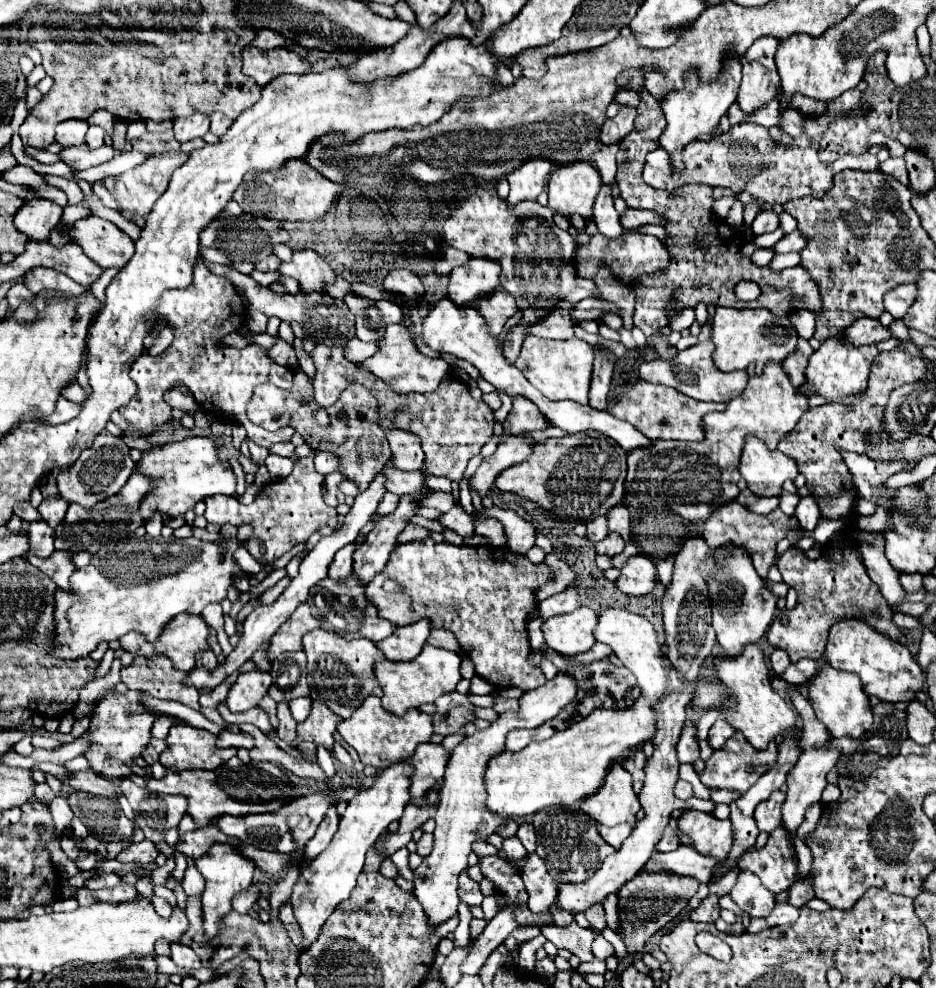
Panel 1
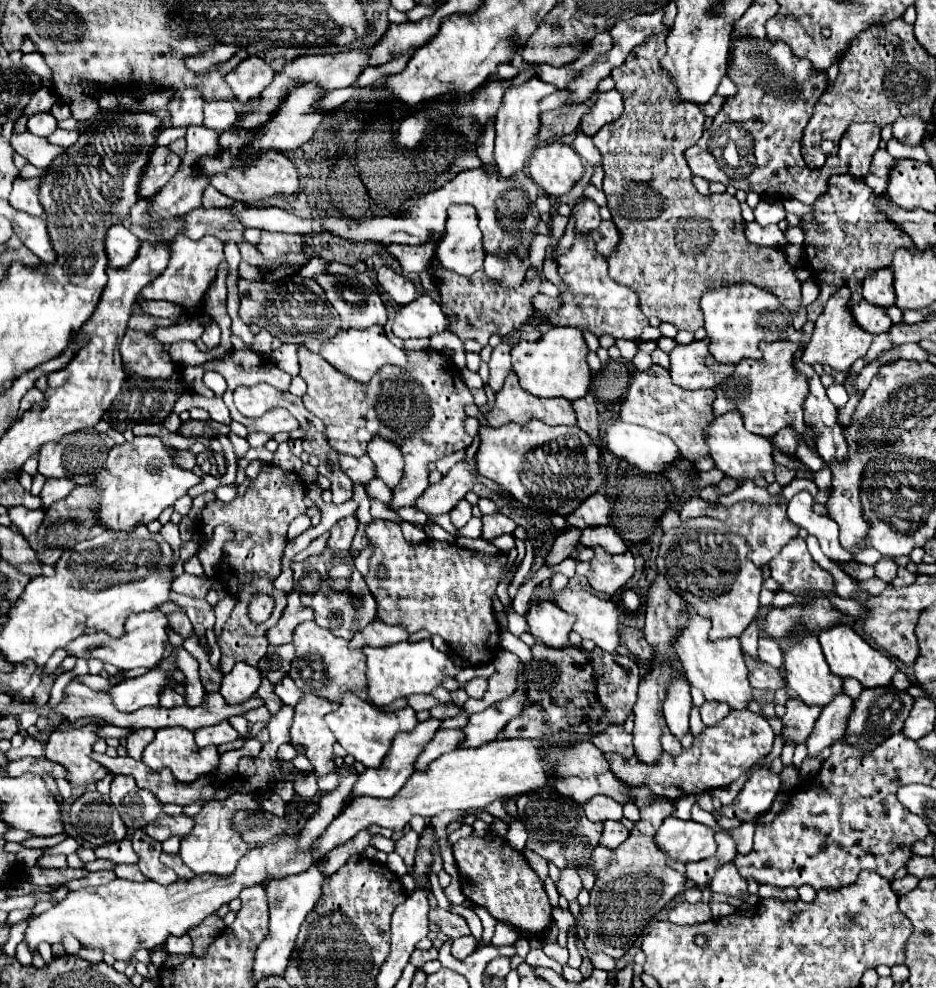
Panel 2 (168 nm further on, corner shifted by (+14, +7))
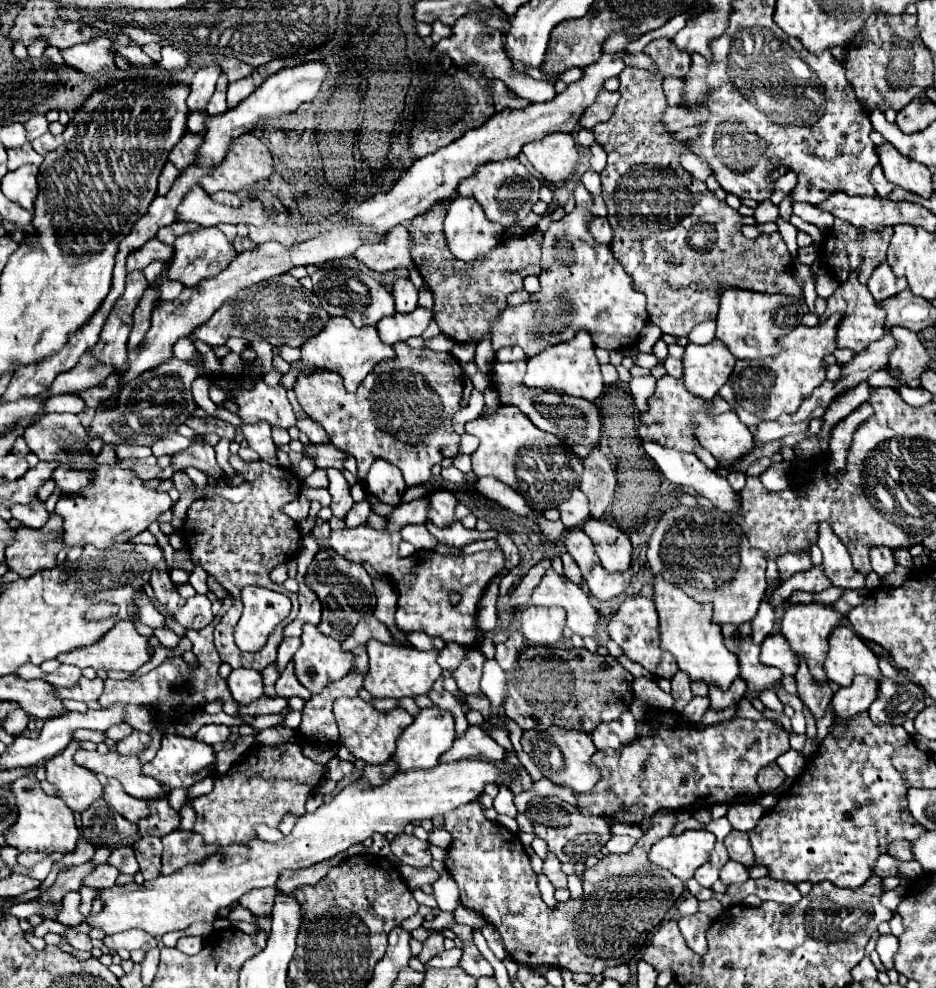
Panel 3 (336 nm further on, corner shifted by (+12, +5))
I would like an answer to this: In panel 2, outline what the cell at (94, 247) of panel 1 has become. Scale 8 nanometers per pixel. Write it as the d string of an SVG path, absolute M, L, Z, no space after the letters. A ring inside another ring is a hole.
M112 225L106 231L104 251L106 251L110 267L128 265L134 259L136 249L138 249L138 237L124 225Z

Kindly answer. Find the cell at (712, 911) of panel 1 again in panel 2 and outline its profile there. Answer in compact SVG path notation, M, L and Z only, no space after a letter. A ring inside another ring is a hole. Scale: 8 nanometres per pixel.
M680 903L678 907L674 907L668 915L668 919L676 925L686 925L686 923L704 923L712 919L710 913L710 905L708 903Z

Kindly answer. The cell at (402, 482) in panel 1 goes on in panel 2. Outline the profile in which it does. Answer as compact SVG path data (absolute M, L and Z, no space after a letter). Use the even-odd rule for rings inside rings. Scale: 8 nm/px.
M340 455L340 465L342 471L354 481L354 483L362 483L368 485L368 481L372 481L376 477L374 471L374 463L368 455L364 457L350 457L350 455Z

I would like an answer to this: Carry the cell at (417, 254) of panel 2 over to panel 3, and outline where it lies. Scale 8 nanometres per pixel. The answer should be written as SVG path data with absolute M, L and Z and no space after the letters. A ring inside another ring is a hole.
M394 225L386 233L384 241L362 245L354 253L354 257L362 261L368 269L384 273L384 271L394 271L412 265L410 249L412 249L412 241L408 231L404 229L404 225Z

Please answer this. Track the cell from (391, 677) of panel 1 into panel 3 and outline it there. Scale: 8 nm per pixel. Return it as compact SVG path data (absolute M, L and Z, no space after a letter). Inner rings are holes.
M368 641L368 671L364 677L364 689L372 697L414 697L414 695L426 695L434 681L442 675L442 667L436 661L438 651L418 651L414 647L402 647L402 645L384 645L376 641Z

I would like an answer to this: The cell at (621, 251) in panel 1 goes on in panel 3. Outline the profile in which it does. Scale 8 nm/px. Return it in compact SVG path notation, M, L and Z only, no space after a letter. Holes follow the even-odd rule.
M596 217L596 219L592 219L590 221L590 235L598 241L598 243L604 243L604 245L608 245L610 241L612 241L612 229L610 229L610 223L608 223L608 219L604 219L604 217Z

